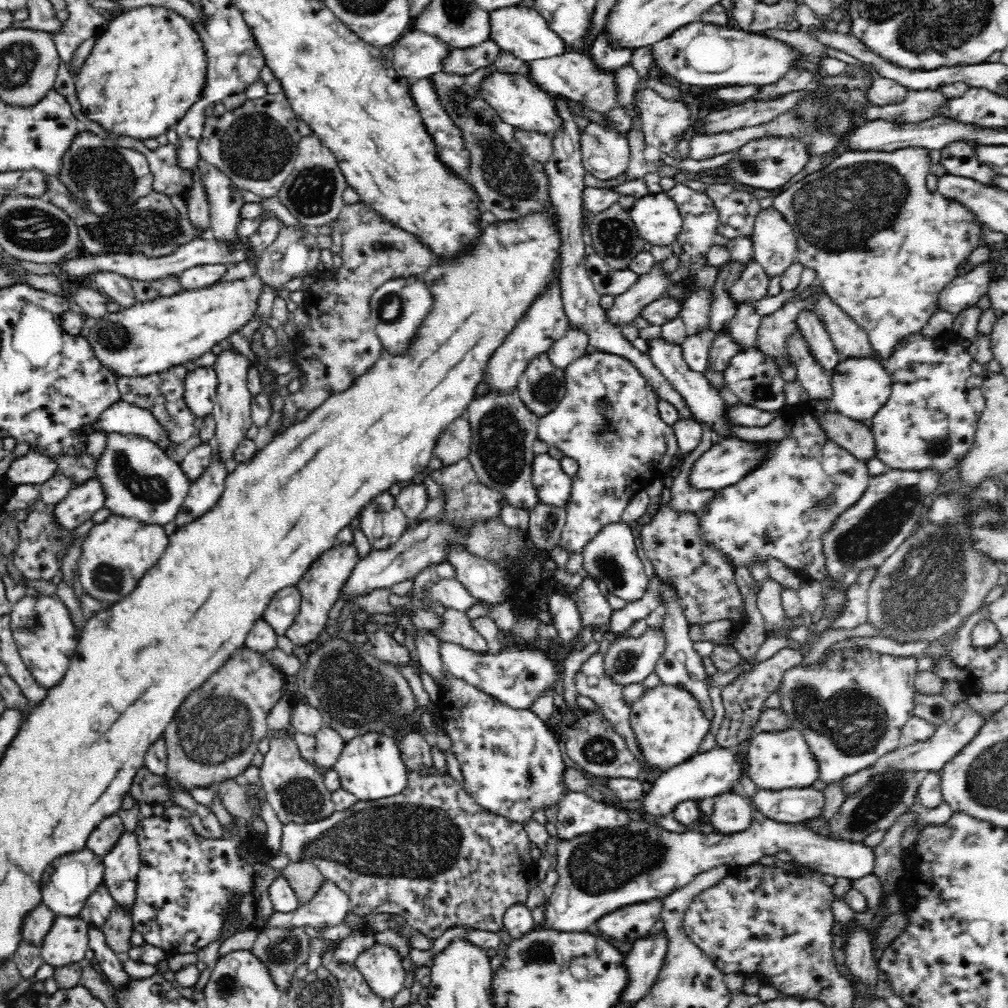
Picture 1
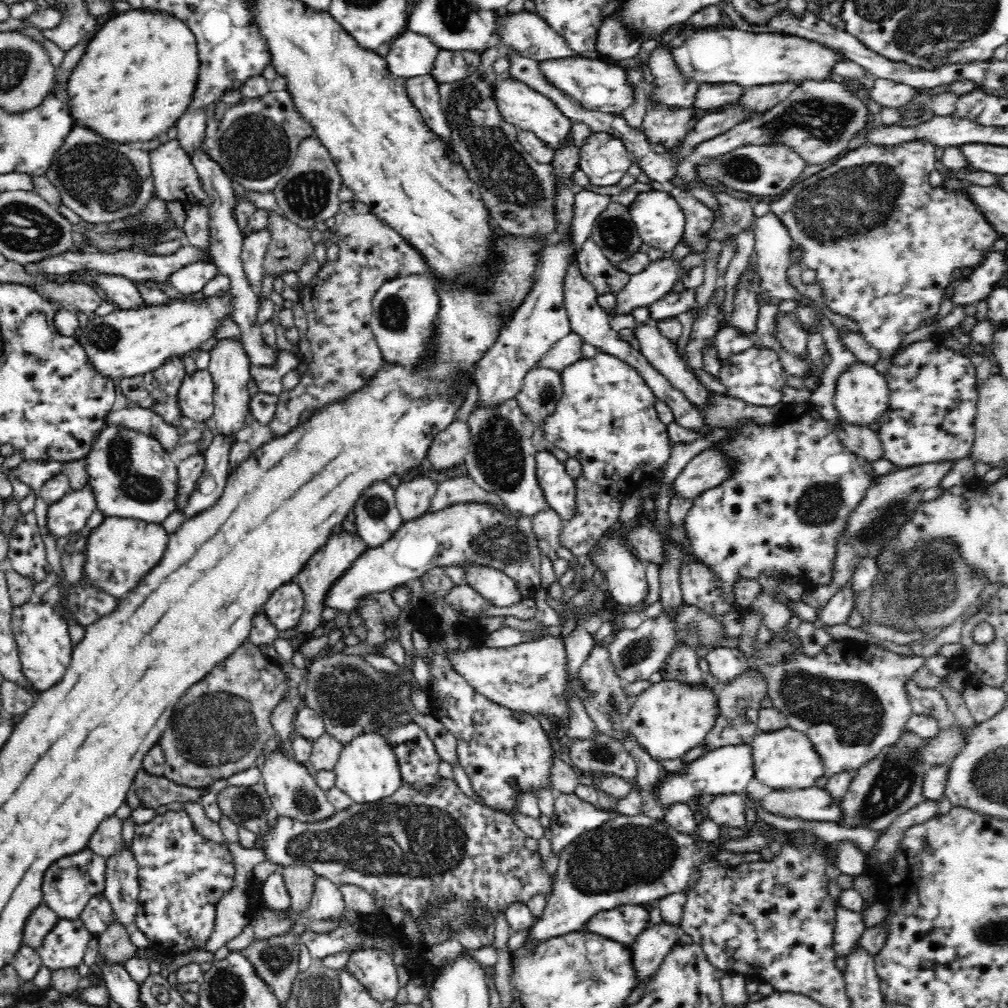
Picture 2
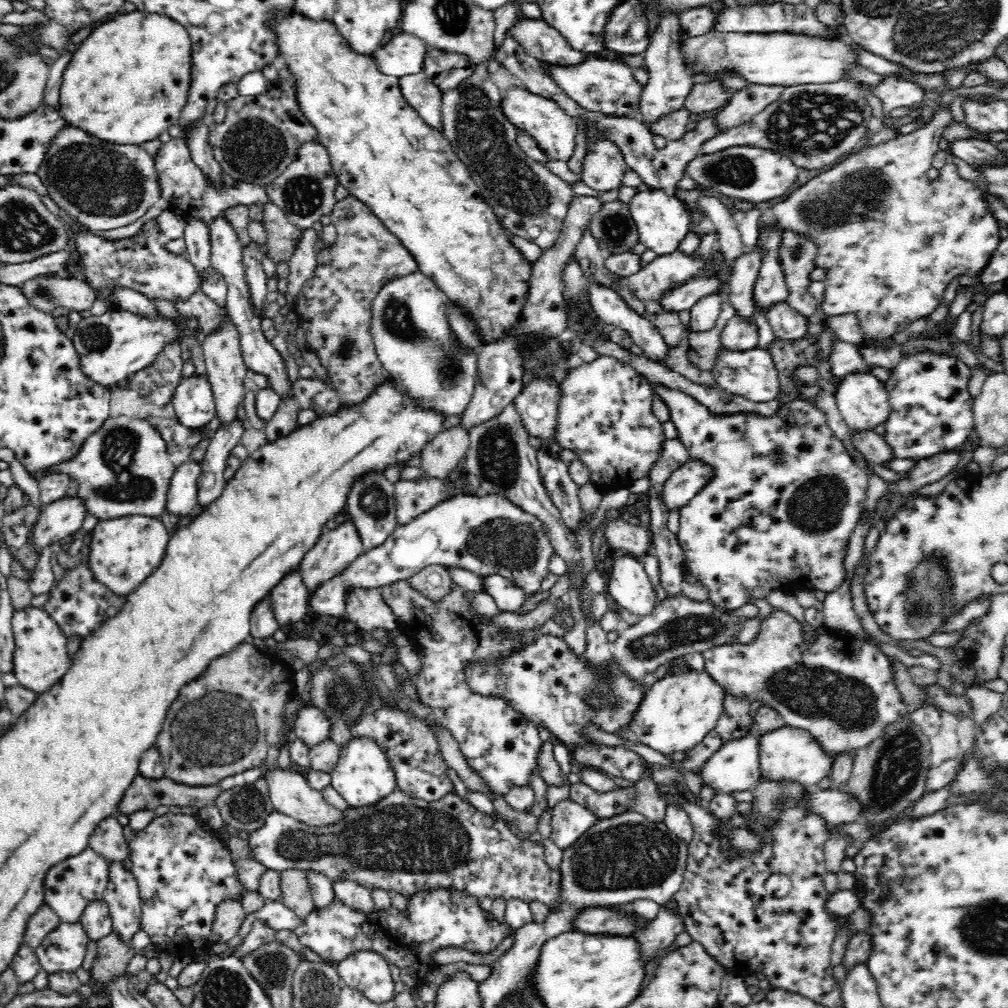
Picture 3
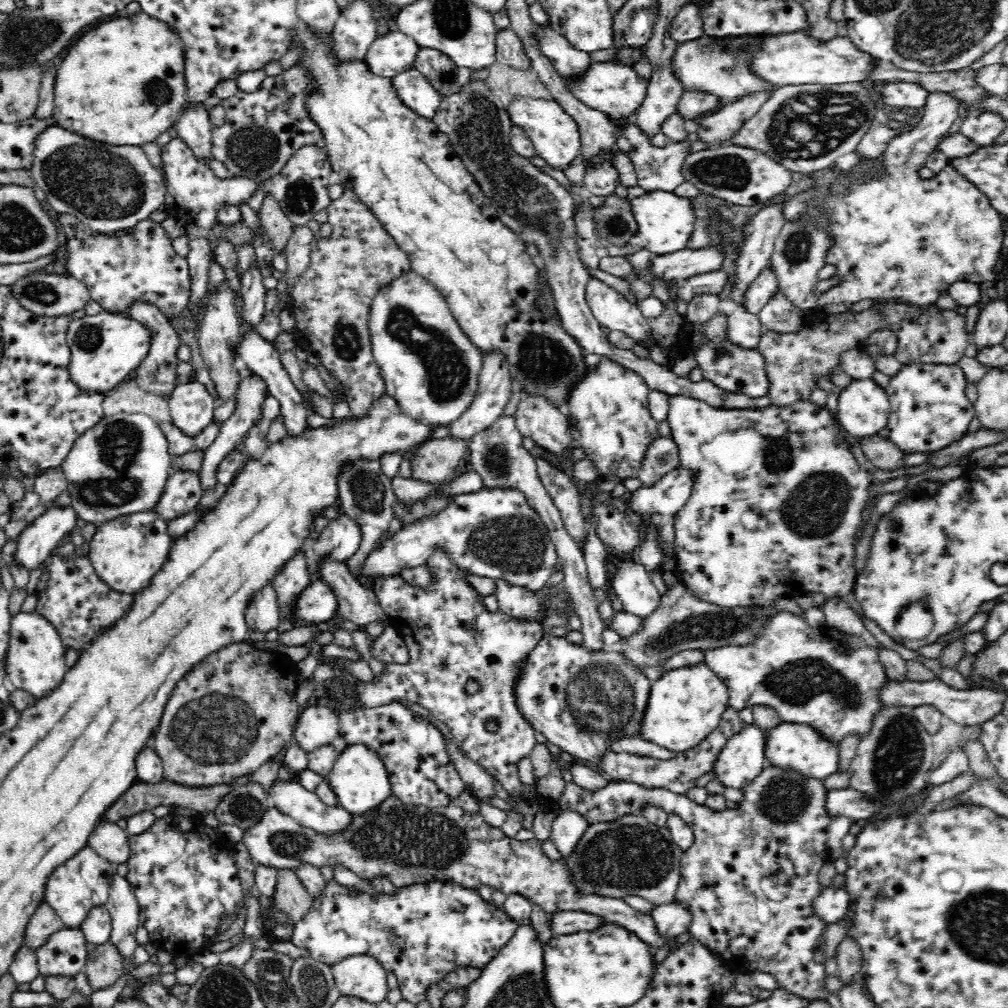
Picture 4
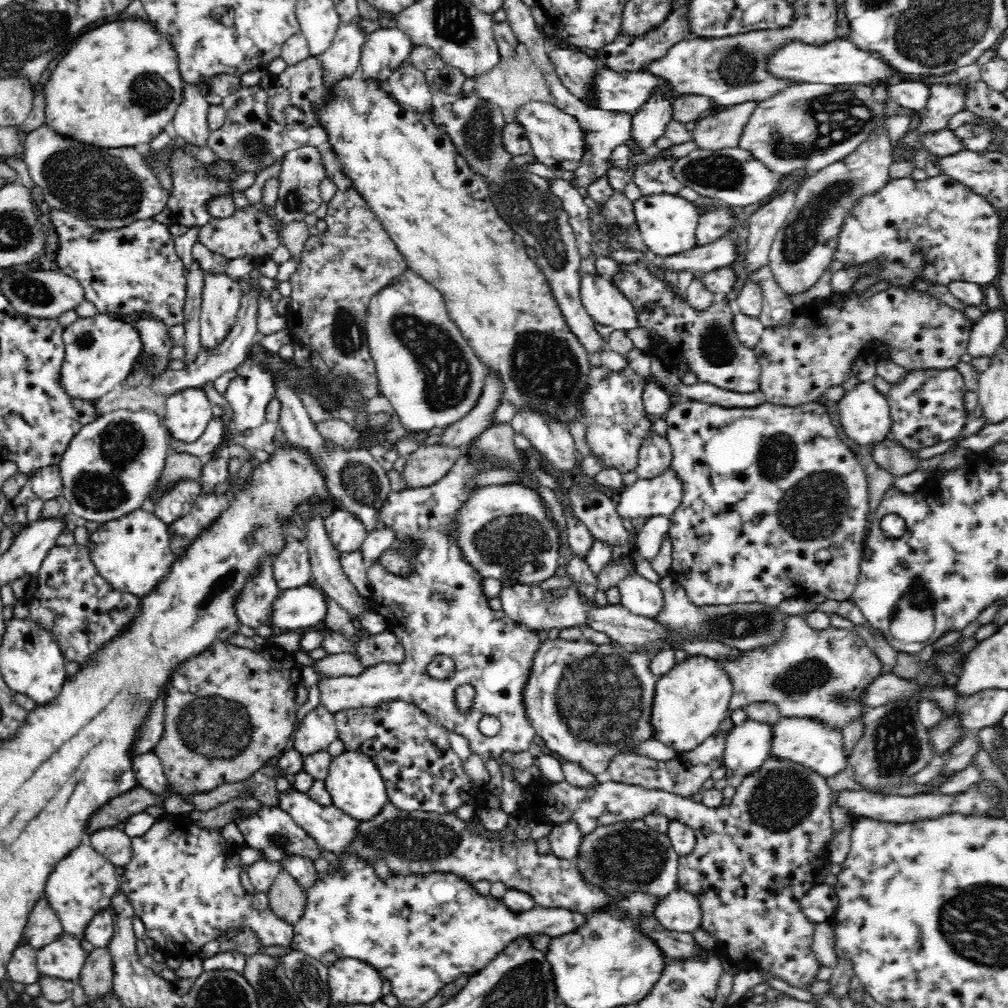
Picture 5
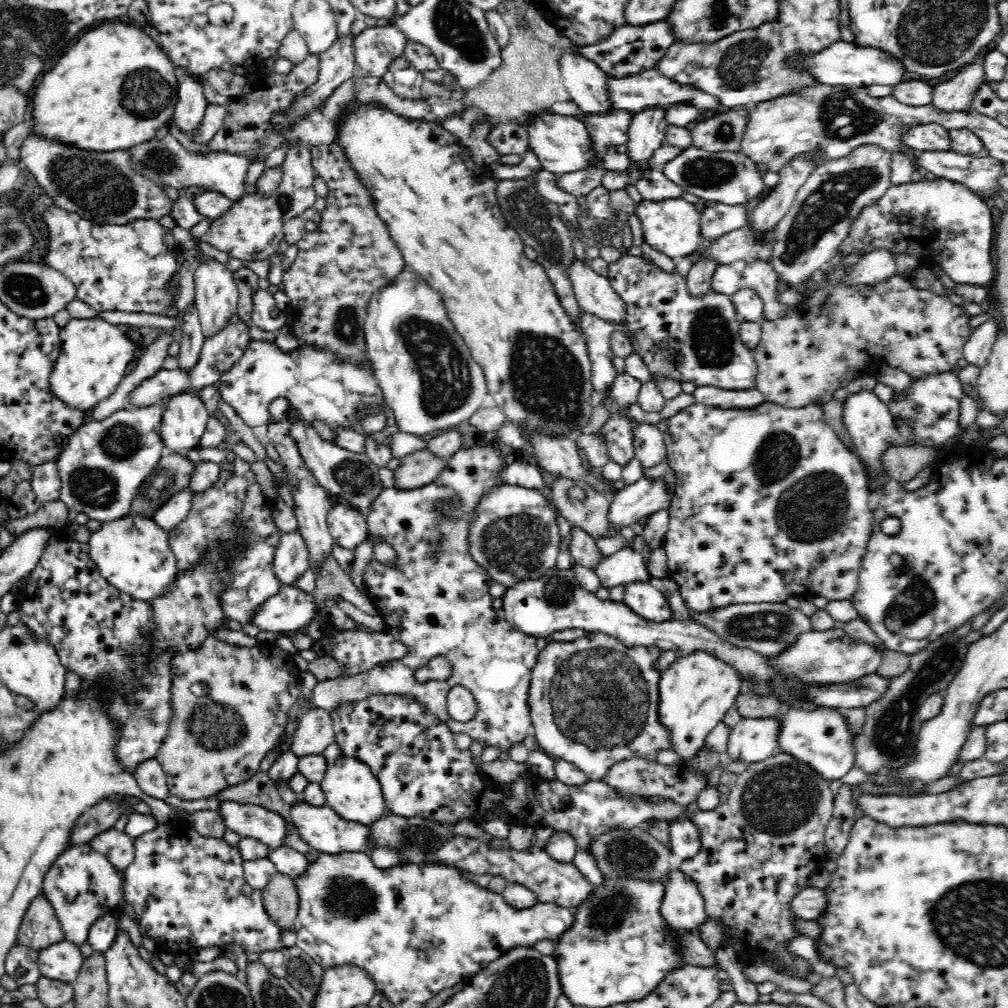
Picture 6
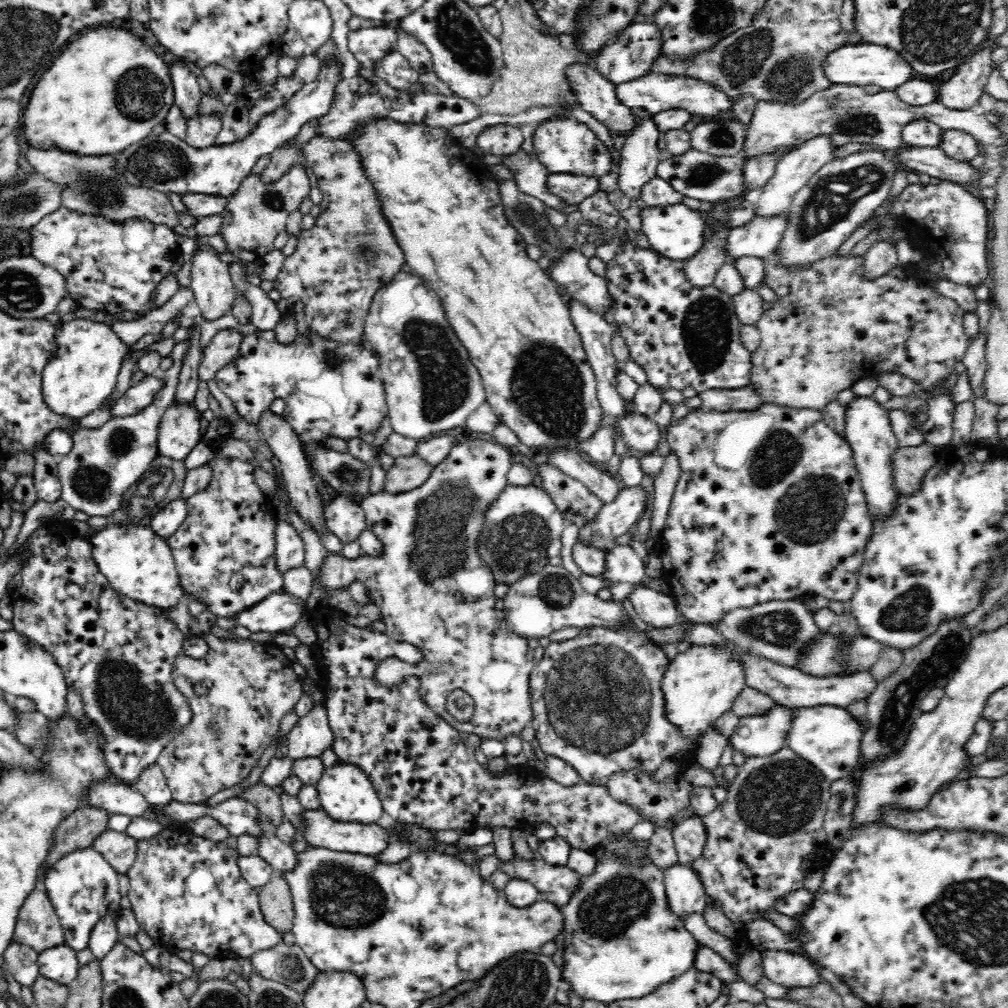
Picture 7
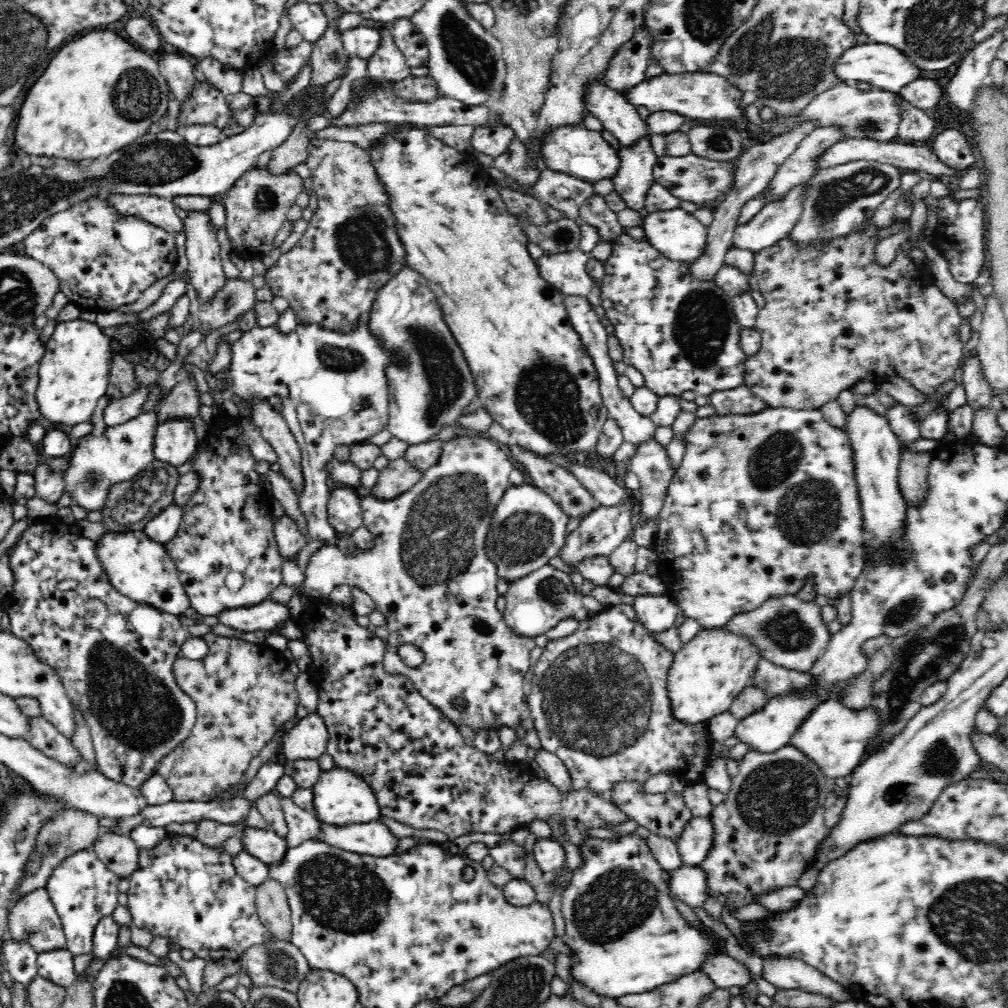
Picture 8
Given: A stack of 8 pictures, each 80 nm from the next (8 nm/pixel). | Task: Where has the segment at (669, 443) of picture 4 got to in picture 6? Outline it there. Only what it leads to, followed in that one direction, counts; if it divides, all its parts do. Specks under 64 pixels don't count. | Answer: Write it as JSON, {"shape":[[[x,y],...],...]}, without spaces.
{"shape":[[[639,424],[635,429],[635,458],[644,470],[650,470],[668,458],[663,433],[652,424]]]}

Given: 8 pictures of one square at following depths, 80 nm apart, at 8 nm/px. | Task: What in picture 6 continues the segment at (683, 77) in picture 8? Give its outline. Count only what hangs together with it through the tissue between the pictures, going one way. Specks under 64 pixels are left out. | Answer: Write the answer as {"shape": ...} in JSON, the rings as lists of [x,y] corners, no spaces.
{"shape":[[[654,68],[646,69],[622,78],[618,78],[614,75],[607,75],[607,79],[605,80],[605,90],[607,90],[607,101],[611,108],[627,110],[631,113],[639,113],[650,105],[664,105],[667,110],[671,104],[682,101],[690,101],[690,103],[698,105],[702,112],[717,110],[720,107],[717,98],[699,92],[699,90],[689,88],[689,86],[680,86],[673,80],[662,76],[662,74],[658,73]]]}

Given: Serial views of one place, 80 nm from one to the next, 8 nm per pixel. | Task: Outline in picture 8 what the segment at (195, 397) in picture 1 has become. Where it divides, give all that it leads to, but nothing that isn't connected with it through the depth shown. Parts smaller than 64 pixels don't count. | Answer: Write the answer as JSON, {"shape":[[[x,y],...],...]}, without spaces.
{"shape":[[[168,417],[155,435],[154,458],[180,466],[195,455],[198,440],[190,417]]]}

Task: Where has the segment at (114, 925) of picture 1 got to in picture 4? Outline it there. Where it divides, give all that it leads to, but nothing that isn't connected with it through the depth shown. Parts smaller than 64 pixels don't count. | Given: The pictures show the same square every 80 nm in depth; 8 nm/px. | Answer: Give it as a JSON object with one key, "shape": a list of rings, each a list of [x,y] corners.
{"shape":[[[108,939],[96,945],[82,972],[94,992],[106,989],[126,974],[126,957],[118,949],[118,945]]]}

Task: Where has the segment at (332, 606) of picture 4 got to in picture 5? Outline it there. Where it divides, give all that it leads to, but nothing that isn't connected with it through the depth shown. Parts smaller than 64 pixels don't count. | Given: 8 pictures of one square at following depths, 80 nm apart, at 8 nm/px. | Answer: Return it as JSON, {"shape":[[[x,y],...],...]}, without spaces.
{"shape":[[[317,585],[284,590],[276,599],[271,628],[276,632],[296,632],[323,626],[328,614],[328,598]]]}

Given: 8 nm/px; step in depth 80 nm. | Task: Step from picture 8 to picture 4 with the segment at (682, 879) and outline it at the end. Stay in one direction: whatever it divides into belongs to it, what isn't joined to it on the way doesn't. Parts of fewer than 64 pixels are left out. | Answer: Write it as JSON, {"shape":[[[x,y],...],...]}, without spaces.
{"shape":[[[672,902],[670,905],[653,906],[651,913],[657,935],[665,940],[676,939],[687,932],[692,917],[684,905]]]}

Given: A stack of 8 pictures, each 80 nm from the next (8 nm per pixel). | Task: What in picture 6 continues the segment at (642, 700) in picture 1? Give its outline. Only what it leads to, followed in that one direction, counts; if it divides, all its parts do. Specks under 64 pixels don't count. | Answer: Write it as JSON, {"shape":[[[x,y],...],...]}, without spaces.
{"shape":[[[705,652],[685,654],[670,668],[662,669],[658,683],[657,722],[667,730],[671,748],[684,759],[696,755],[696,751],[705,745],[708,734],[735,706],[740,691],[738,671]]]}

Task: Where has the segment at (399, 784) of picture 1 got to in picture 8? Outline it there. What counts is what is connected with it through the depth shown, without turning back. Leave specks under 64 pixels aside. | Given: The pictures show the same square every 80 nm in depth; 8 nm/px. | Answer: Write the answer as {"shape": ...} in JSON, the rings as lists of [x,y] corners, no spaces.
{"shape":[[[335,766],[323,771],[312,790],[314,791],[314,812],[319,821],[340,826],[352,823],[364,824],[378,821],[382,814],[380,803],[372,787],[364,781],[362,775],[354,773],[348,767]]]}

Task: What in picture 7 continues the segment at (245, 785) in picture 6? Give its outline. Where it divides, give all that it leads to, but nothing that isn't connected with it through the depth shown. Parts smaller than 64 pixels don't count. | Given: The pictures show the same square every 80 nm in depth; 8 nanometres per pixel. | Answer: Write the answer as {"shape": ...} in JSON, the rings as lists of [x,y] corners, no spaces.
{"shape":[[[260,779],[254,786],[244,788],[236,798],[247,800],[256,805],[262,813],[268,815],[272,824],[279,826],[282,823],[283,812],[280,807],[280,790],[270,787]]]}

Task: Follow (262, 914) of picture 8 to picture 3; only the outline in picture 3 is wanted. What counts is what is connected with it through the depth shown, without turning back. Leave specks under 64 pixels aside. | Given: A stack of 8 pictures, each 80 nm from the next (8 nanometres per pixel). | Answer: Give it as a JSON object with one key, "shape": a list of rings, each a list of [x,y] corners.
{"shape":[[[290,869],[281,872],[283,904],[294,910],[299,918],[305,918],[314,909],[313,896],[309,884],[309,871]]]}

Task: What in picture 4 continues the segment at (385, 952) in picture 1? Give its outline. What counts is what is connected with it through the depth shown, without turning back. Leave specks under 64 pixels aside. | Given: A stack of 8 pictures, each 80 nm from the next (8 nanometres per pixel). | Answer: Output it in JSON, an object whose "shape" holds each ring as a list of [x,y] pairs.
{"shape":[[[370,954],[352,955],[331,967],[340,994],[356,995],[372,1004],[388,998],[388,974],[378,958]]]}

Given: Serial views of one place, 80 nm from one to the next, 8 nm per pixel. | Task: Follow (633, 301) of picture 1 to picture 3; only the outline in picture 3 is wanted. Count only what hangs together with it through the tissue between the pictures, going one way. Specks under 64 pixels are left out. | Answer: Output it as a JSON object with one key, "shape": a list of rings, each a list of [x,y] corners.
{"shape":[[[676,250],[659,255],[636,274],[625,277],[624,283],[630,294],[640,302],[660,300],[666,290],[670,291],[676,284],[684,284],[689,279],[698,277],[708,259],[694,260],[689,254]]]}

